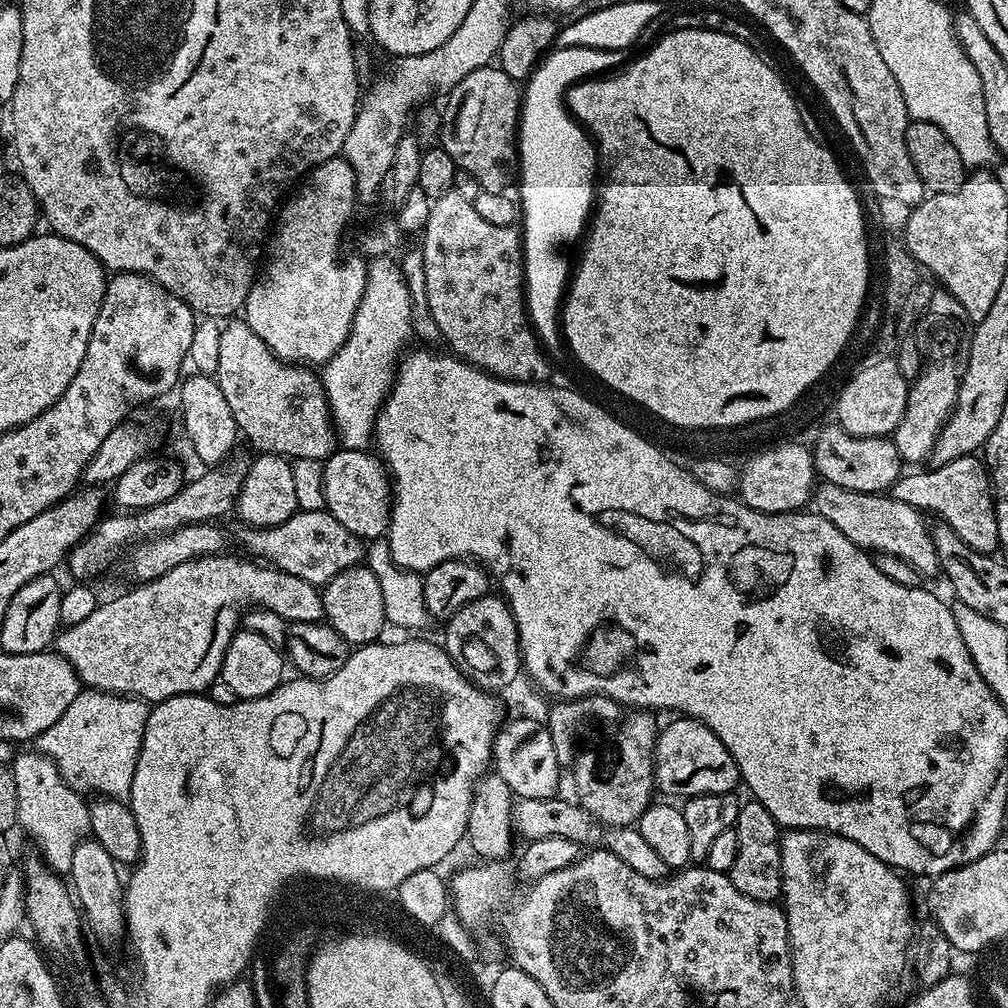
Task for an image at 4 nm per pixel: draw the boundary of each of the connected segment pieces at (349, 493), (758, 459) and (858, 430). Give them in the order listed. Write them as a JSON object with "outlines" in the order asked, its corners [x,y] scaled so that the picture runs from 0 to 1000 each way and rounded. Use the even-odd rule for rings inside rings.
{"outlines":[[[[342,443],[329,448],[320,457],[319,463],[323,507],[358,536],[368,538],[378,535],[389,511],[389,478],[385,465],[368,447],[352,448]]],[[[770,438],[759,443],[739,464],[734,468],[734,483],[732,485],[733,495],[740,502],[744,502],[753,508],[793,508],[806,495],[807,484],[812,479],[810,457],[807,449],[802,448],[792,438]]],[[[888,356],[869,357],[866,361],[859,362],[854,369],[847,370],[832,386],[827,397],[828,420],[832,424],[838,425],[844,433],[884,434],[885,430],[889,428],[891,419],[895,419],[902,384],[903,379],[895,371],[895,367],[891,367]]]]}

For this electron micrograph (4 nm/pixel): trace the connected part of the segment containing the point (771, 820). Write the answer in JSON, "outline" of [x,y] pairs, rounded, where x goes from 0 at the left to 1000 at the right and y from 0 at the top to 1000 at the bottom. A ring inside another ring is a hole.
{"outline":[[[742,792],[735,797],[728,820],[732,827],[732,849],[728,851],[728,859],[724,859],[720,867],[724,875],[728,875],[729,881],[736,883],[740,891],[748,891],[752,895],[773,894],[778,880],[774,850],[776,825],[769,812],[764,808],[764,804],[760,804],[760,800]]]}

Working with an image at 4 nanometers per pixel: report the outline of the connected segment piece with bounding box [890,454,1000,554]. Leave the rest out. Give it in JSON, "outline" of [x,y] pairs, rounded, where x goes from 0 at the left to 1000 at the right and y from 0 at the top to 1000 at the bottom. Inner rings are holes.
{"outline":[[[965,450],[946,454],[933,464],[922,463],[921,468],[913,468],[904,476],[901,470],[894,471],[883,485],[883,490],[894,498],[899,498],[912,506],[920,506],[929,511],[936,519],[941,520],[962,542],[971,548],[987,549],[992,543],[990,534],[990,514],[986,503],[984,477],[980,462],[971,451]]]}

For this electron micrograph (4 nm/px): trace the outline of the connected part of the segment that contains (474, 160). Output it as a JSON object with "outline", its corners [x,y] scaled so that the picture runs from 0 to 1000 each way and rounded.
{"outline":[[[494,65],[475,67],[443,92],[436,116],[436,146],[450,157],[453,167],[474,177],[481,190],[504,190],[514,175],[514,124],[518,114],[518,91]]]}

